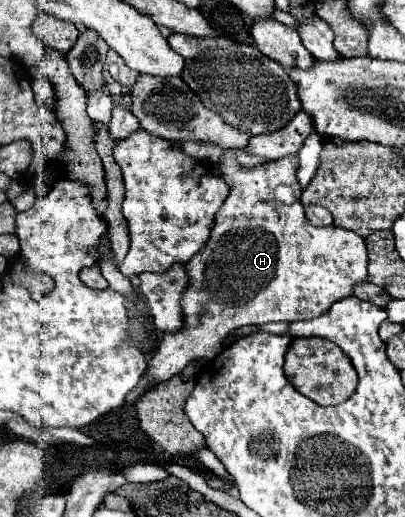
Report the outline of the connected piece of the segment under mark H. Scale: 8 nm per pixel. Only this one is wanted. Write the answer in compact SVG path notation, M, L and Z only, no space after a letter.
M289 156L289 158L279 158L275 162L267 162L265 166L259 166L259 168L251 168L251 170L245 170L245 168L235 168L235 164L221 164L221 168L227 168L227 184L231 186L231 194L229 198L225 200L225 204L219 208L217 212L217 222L215 222L215 228L211 232L211 238L207 240L207 244L187 262L185 270L187 270L187 276L189 276L189 284L183 292L183 298L181 298L181 308L183 308L183 326L181 330L177 332L163 332L163 338L161 338L161 344L155 352L155 356L149 360L149 368L145 370L145 374L141 376L139 384L127 394L127 404L135 404L147 390L151 390L155 384L161 384L169 378L173 378L175 374L179 374L191 360L197 360L197 358L205 358L205 360L213 360L219 352L221 352L221 344L223 340L237 328L241 326L251 326L251 324L265 324L265 322L295 322L295 320L311 320L315 316L321 316L323 312L327 312L327 308L337 302L337 300L343 300L347 296L353 294L353 284L357 282L365 282L367 280L367 250L365 250L365 240L351 232L351 230L343 230L339 226L327 226L327 228L315 228L307 222L305 218L305 212L303 212L303 206L301 206L301 188L299 188L299 182L297 182L297 176L295 176L295 170L297 170L297 156Z

